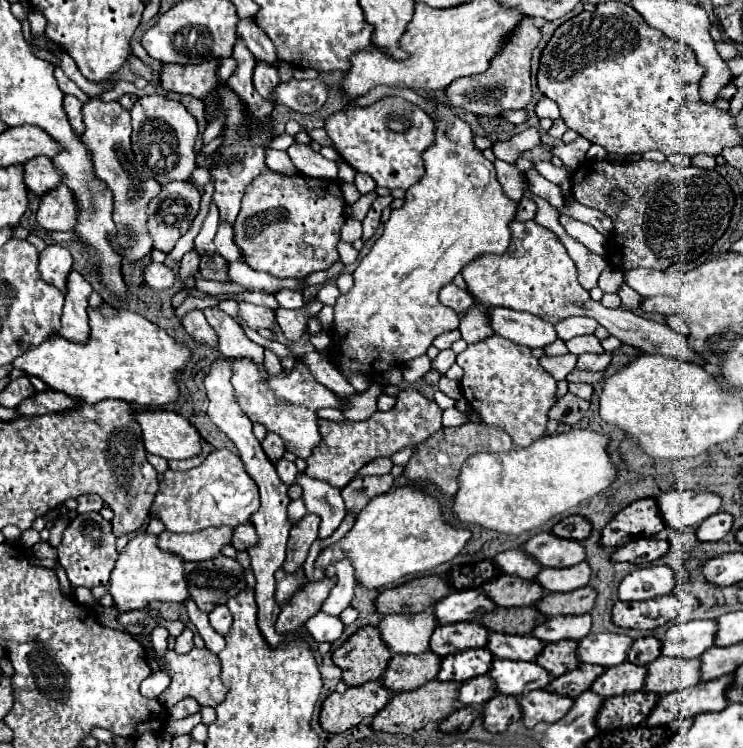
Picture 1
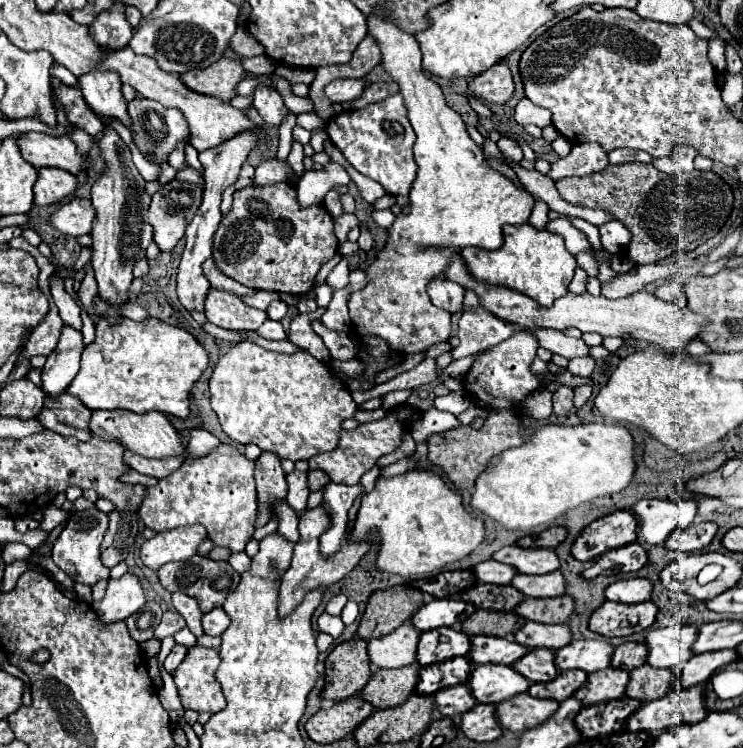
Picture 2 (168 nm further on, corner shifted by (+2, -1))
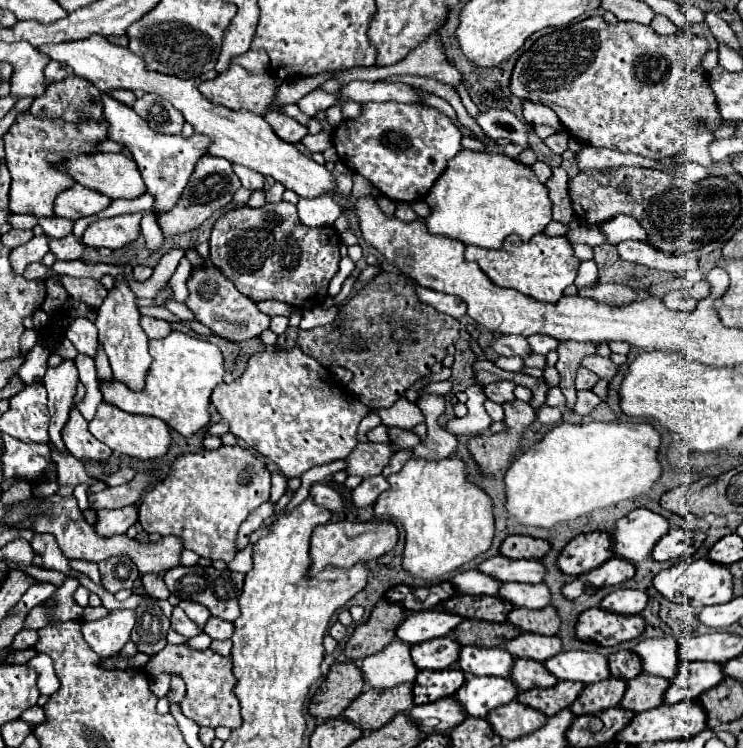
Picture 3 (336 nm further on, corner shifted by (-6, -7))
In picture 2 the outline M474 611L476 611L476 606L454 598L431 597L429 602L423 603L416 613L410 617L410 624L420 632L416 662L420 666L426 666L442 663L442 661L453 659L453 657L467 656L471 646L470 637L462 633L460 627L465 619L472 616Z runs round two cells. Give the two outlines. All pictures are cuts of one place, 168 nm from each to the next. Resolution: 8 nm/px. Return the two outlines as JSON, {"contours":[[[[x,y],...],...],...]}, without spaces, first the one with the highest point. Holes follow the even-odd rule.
{"contours":[[[[430,598],[410,617],[410,624],[420,633],[433,629],[454,628],[460,630],[465,619],[472,616],[476,606],[454,598]]],[[[454,628],[433,629],[419,634],[416,662],[420,666],[442,663],[453,657],[467,656],[470,637]]]]}

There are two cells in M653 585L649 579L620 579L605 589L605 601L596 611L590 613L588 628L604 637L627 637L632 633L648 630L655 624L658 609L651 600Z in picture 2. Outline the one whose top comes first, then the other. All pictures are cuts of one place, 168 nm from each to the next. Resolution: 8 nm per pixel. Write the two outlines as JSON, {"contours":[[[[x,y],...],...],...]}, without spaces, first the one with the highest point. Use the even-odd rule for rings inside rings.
{"contours":[[[[620,579],[605,589],[605,599],[616,603],[644,603],[651,600],[653,585],[649,579]]],[[[653,600],[634,605],[605,601],[590,613],[588,628],[604,637],[627,637],[648,630],[658,615]]]]}

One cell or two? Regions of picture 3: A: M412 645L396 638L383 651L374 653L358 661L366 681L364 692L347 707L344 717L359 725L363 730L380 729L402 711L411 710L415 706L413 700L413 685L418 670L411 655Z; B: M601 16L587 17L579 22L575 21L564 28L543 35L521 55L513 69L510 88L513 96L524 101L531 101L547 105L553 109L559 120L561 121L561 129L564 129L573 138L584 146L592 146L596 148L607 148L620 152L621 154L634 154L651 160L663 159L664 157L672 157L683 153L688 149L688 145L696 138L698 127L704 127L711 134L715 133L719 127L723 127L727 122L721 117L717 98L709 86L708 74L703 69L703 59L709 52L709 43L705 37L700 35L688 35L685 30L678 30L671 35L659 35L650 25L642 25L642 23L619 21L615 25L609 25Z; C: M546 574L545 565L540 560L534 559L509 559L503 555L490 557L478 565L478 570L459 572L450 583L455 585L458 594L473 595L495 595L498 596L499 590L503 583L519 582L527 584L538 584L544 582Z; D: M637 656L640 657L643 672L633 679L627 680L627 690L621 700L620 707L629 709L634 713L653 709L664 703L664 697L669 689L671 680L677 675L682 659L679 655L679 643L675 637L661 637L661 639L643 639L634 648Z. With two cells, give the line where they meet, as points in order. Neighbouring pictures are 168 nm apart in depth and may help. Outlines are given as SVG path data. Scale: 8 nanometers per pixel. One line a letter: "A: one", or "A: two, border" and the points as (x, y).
A: two, border (413, 682), (401, 682), (386, 688), (367, 687)
B: one
C: two, border (477, 570), (481, 570), (503, 582)
D: two, border (643, 672), (663, 676), (670, 680)

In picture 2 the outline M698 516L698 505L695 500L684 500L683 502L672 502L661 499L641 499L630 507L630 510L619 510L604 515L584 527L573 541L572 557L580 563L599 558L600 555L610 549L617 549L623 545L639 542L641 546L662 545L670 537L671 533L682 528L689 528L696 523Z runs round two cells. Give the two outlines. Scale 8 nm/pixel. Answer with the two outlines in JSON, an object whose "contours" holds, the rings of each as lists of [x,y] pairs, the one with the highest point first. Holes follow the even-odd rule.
{"contours":[[[[641,499],[630,507],[637,523],[637,540],[641,546],[662,545],[671,533],[696,523],[698,505],[695,500],[672,502]]],[[[630,510],[604,515],[584,527],[573,541],[572,557],[580,563],[599,558],[610,549],[629,545],[637,540],[637,523]]]]}

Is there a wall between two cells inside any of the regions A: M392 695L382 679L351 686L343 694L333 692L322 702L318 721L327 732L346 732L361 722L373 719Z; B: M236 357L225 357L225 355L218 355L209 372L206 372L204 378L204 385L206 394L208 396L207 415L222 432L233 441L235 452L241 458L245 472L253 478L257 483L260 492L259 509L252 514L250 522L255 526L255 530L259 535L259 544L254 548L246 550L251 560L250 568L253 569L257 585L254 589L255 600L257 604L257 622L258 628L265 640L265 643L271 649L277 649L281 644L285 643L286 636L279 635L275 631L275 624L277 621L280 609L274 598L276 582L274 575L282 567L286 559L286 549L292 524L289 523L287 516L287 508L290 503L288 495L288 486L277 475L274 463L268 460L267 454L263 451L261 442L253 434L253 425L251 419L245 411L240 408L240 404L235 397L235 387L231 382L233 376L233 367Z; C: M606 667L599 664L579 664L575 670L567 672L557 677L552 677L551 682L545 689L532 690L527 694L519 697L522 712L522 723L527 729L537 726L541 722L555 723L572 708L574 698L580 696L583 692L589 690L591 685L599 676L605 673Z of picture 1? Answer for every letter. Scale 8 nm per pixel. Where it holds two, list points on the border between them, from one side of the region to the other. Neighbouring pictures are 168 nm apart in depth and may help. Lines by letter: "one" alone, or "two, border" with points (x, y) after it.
A: one
B: one
C: two, border (543, 689), (558, 693), (573, 698)

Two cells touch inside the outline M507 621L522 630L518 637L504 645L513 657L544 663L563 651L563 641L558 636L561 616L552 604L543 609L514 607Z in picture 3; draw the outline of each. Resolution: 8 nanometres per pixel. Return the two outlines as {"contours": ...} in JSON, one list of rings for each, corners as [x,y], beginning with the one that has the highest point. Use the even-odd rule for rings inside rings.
{"contours":[[[[552,604],[543,607],[543,609],[514,607],[509,612],[507,621],[522,632],[539,633],[544,636],[558,635],[561,627],[561,616]]],[[[521,632],[518,637],[506,643],[504,648],[515,658],[535,659],[544,663],[563,651],[563,641],[558,635]]]]}

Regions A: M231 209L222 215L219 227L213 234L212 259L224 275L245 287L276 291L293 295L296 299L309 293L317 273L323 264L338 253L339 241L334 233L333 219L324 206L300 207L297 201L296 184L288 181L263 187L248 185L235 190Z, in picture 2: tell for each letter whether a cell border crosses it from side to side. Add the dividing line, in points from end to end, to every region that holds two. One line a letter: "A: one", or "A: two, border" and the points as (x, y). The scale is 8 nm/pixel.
A: one

